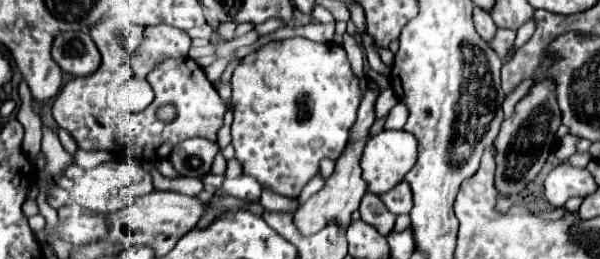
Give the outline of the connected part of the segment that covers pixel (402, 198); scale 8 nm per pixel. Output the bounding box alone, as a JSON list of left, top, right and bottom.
[379,180,413,214]

